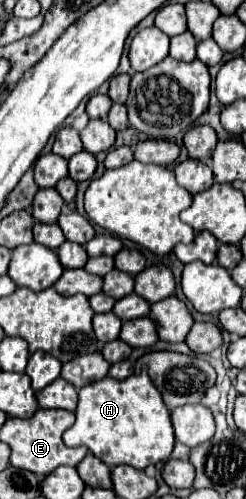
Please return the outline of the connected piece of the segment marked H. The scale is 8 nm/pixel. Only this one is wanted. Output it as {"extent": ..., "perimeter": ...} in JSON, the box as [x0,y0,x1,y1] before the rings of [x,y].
{"extent":[64,374,174,470],"perimeter":[[[132,374],[126,380],[106,376],[100,382],[80,388],[76,422],[64,432],[64,444],[86,446],[110,468],[128,464],[136,470],[144,470],[150,464],[170,458],[174,448],[174,428],[170,412],[162,402],[162,394],[150,382],[148,374]]]}

